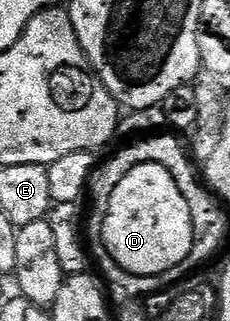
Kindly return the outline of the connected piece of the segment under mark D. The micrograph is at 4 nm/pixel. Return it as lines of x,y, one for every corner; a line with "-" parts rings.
142,164
121,182
117,182
117,190
113,190
113,198
105,205
105,222
103,223
103,247
126,272
135,276
155,276
165,274
173,270
193,250
193,218
190,216
190,208
185,202
184,195
177,186
173,174
165,170
160,164

